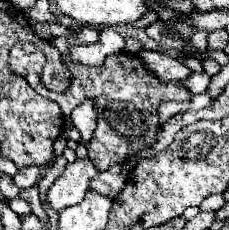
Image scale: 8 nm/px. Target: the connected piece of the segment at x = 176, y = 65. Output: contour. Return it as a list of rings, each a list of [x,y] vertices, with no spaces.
[[[141,50],[139,56],[145,62],[147,70],[151,70],[155,76],[159,76],[165,82],[169,82],[169,80],[185,80],[185,78],[191,76],[191,70],[185,64],[181,64],[179,60],[163,54],[163,52]]]

